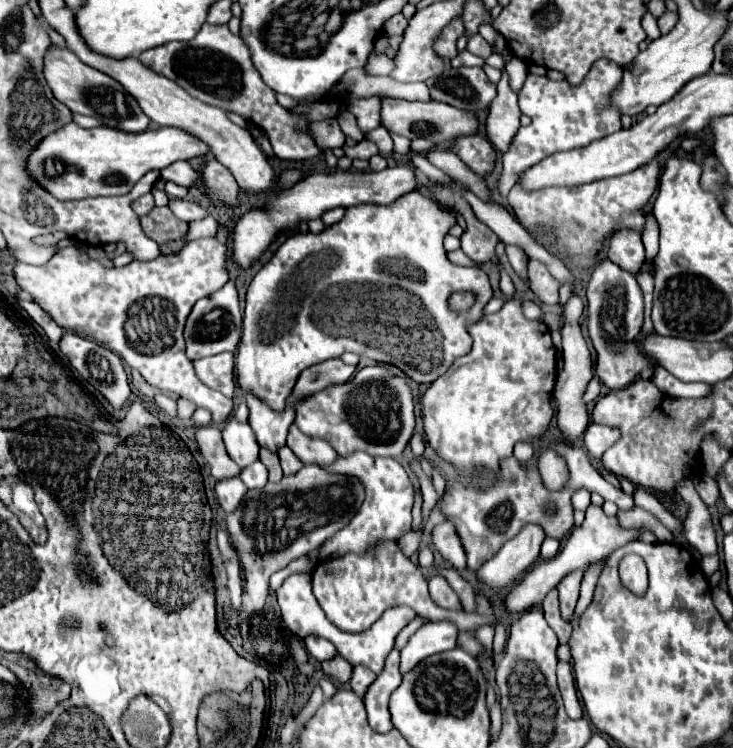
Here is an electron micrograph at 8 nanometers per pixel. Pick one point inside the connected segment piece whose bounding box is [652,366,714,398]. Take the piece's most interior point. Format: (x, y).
(662, 378)

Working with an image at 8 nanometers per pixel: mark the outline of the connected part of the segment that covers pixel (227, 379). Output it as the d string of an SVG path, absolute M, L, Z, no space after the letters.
M232 352L194 360L194 368L196 368L198 378L206 386L210 386L226 396L234 394L236 384L234 384L234 354Z

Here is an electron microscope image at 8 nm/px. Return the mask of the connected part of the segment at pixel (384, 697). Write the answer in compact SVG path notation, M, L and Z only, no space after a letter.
M394 648L392 654L388 656L388 662L378 674L378 678L368 686L364 694L364 706L368 712L368 724L376 732L388 732L392 730L390 714L388 714L388 698L390 694L400 686L402 674L400 674L400 650Z

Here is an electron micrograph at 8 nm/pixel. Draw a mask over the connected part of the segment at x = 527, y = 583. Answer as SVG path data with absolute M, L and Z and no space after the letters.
M590 504L588 510L586 510L584 522L578 526L578 530L576 530L576 528L572 530L572 534L568 536L568 540L566 540L564 546L562 546L562 552L558 552L556 558L552 558L552 560L548 560L548 562L536 564L536 566L524 576L524 580L518 582L518 584L510 590L510 594L508 594L506 600L504 600L506 612L508 612L508 614L520 614L520 612L526 612L528 606L540 604L540 602L546 598L546 594L548 594L550 590L554 590L554 588L560 584L560 580L562 580L564 576L568 576L568 574L574 572L574 570L586 570L588 566L592 566L592 564L596 564L596 562L608 558L616 548L620 548L620 546L624 546L624 544L628 544L628 542L632 542L632 540L638 540L644 530L646 530L646 528L622 528L622 526L618 524L618 518L616 518L616 516L606 516L604 510L602 510L602 506Z

